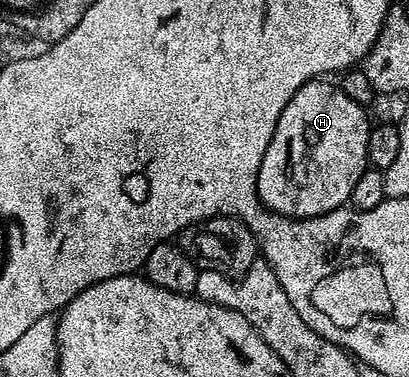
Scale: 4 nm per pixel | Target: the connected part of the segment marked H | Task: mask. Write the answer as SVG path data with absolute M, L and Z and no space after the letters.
M332 80L308 81L283 107L275 135L267 143L257 176L257 194L266 209L284 217L318 217L348 202L359 175L369 165L367 139L371 117L366 106L347 99Z

